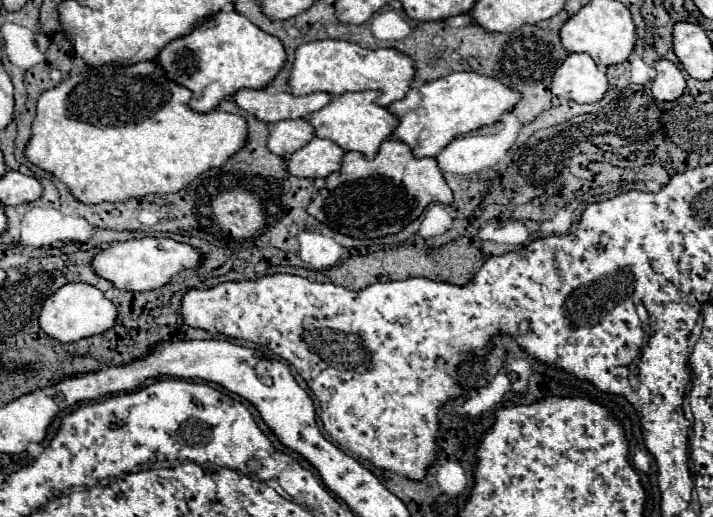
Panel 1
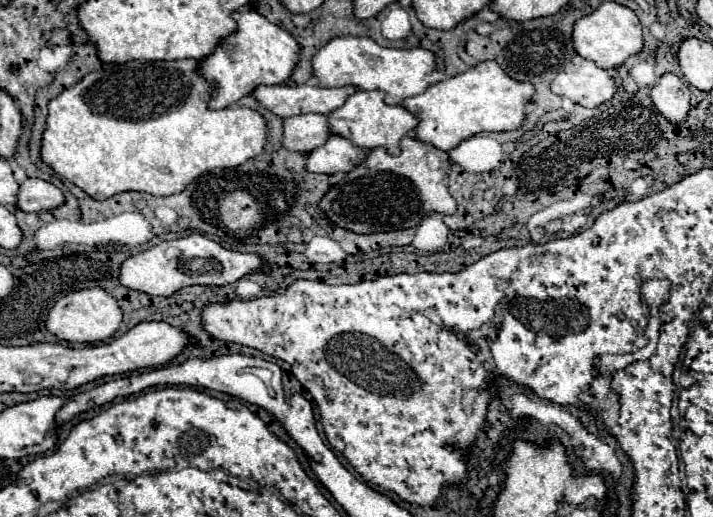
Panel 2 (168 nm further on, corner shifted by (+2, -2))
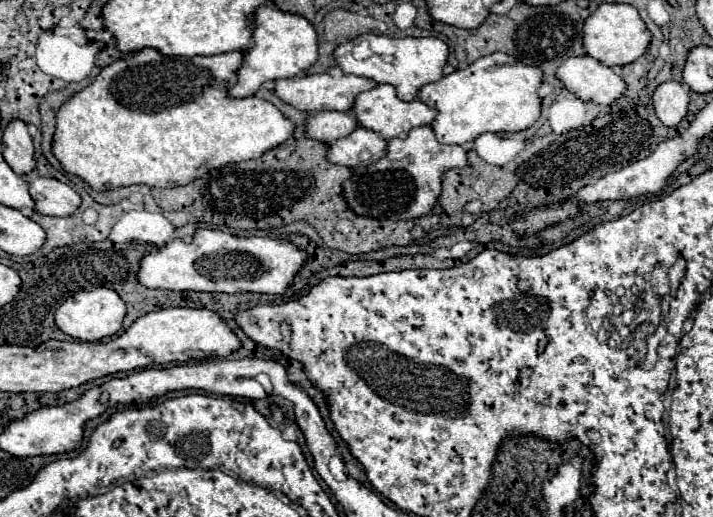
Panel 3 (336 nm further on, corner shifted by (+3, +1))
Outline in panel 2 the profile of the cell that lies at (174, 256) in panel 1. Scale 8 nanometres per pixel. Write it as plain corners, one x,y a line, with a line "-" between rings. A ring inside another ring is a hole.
192,234
178,240
166,240
158,242
150,250
142,250
120,266
120,284
150,296
170,296
176,290
192,284
210,284
210,286
222,286
240,280
242,276
250,274
252,270
260,268
260,258
254,254
242,254
232,252
216,244
214,240
208,240
202,234

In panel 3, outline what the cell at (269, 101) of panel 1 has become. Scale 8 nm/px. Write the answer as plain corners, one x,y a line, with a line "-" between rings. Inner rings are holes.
329,73
301,75
301,77
275,81
277,97
289,105
301,109
301,111
307,111
307,113
313,113
313,111
349,111
357,99
357,95
363,91
369,91
373,87
375,87
375,83
371,79
365,79
365,77
357,77
357,75
333,77

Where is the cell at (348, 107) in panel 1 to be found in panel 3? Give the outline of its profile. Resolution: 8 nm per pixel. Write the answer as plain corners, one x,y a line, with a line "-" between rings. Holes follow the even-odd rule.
377,85
365,93
359,93
351,113
359,119
359,125
361,127
367,127
375,133
379,133
383,139
393,139
393,137
405,137
413,127
419,127
419,125
431,125
437,111
429,105
425,105
423,101
415,99
415,101
401,101
395,93
395,87
393,85

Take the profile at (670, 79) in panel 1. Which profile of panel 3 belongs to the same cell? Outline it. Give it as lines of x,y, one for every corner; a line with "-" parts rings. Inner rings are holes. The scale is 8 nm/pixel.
667,81
659,85
653,93
653,105
659,121
667,127
679,125
679,121
687,115
689,107
689,89
683,83

